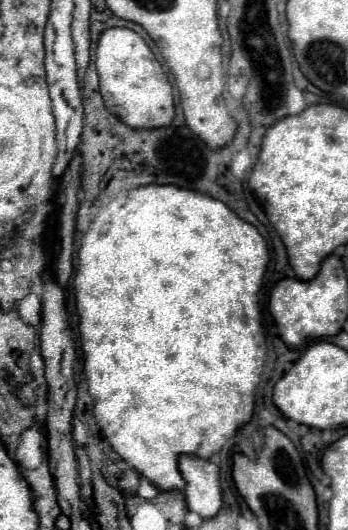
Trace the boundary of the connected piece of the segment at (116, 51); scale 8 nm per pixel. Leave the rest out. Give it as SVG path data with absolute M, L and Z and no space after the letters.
M107 29L95 51L101 95L105 107L131 129L159 129L173 123L173 89L149 45L131 29Z

